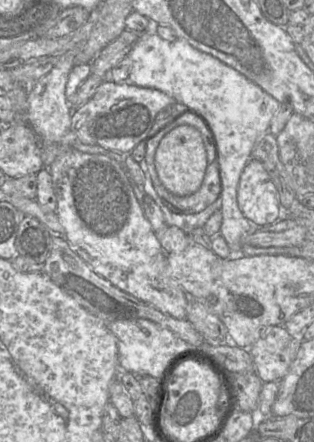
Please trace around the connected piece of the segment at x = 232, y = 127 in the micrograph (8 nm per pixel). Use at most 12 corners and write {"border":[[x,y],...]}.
{"border":[[143,33],[128,82],[200,112],[218,146],[220,235],[254,228],[241,174],[280,103],[184,39]]}

